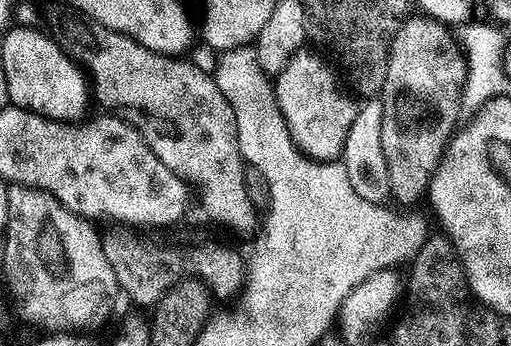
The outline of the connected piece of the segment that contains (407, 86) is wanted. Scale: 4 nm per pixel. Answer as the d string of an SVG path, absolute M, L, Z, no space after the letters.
M409 16L405 18L402 28L398 28L398 36L394 36L392 47L390 48L390 60L388 61L388 71L386 72L386 84L382 84L382 92L378 95L380 107L380 143L382 144L382 156L386 164L386 172L388 173L388 190L400 202L405 202L405 207L415 207L415 202L425 197L428 191L428 181L432 178L432 173L438 168L440 159L444 157L444 151L448 149L449 142L452 141L453 134L458 129L456 121L460 118L460 106L462 107L462 95L464 92L464 82L467 80L468 61L465 58L465 51L461 47L455 33L445 23L440 22L437 18L429 16Z

